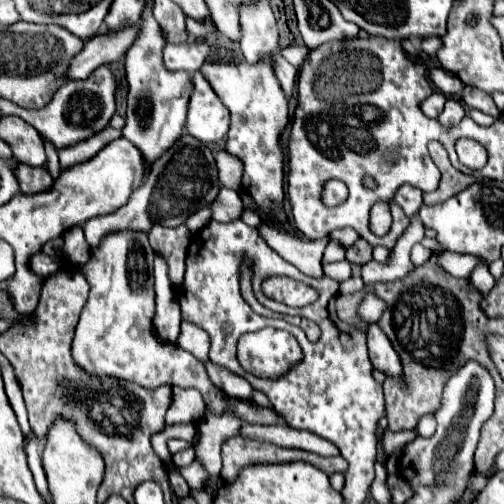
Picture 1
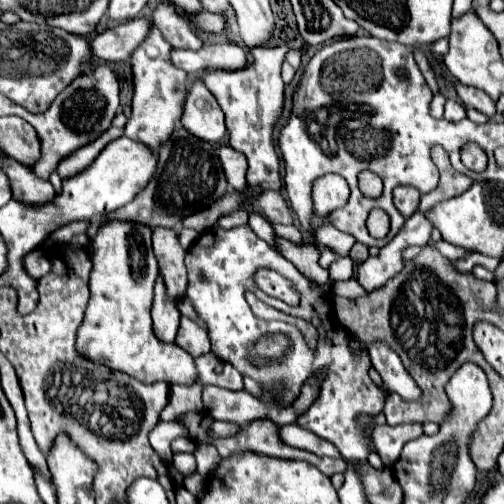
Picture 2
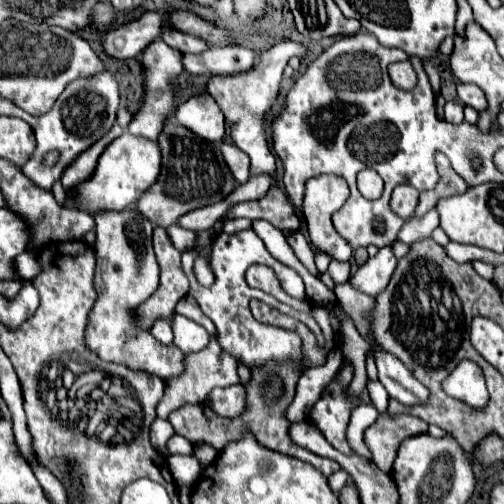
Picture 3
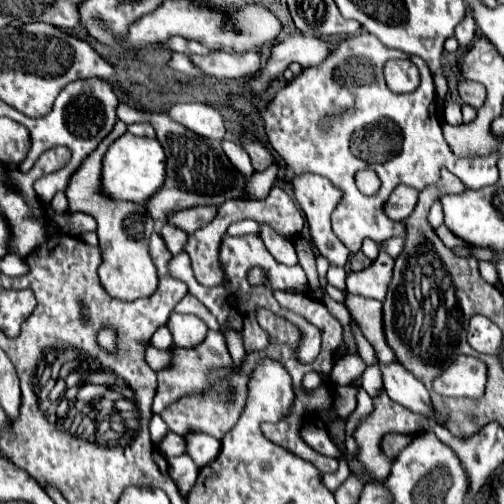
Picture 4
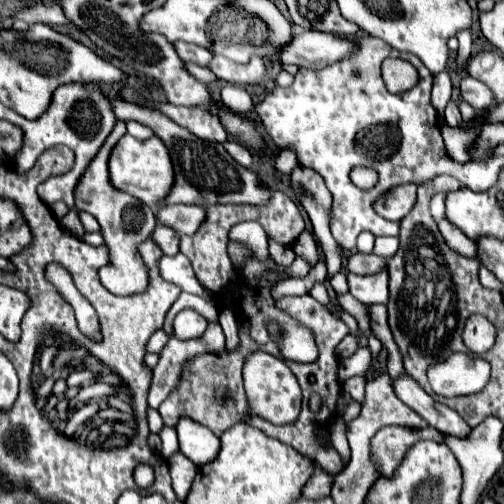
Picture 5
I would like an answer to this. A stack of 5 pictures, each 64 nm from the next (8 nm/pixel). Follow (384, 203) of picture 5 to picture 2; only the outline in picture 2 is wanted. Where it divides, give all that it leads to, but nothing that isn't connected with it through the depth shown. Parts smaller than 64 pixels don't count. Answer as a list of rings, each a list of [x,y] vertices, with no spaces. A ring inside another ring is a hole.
[[[398,186],[394,190],[394,204],[404,218],[412,216],[420,204],[420,192],[414,186]]]

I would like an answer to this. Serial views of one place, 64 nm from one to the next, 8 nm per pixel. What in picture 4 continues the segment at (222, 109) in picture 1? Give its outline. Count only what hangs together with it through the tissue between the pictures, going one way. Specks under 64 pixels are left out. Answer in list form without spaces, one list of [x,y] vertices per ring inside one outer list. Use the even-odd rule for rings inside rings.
[[[188,102],[188,104],[176,104],[170,108],[170,118],[178,124],[186,126],[194,134],[202,138],[222,140],[224,138],[224,120],[222,114],[208,104],[202,102]]]

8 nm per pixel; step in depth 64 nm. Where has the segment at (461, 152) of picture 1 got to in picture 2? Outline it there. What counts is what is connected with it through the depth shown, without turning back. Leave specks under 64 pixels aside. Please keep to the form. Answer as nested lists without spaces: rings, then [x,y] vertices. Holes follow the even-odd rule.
[[[468,142],[461,150],[461,161],[469,170],[482,172],[487,167],[488,158],[479,145]]]

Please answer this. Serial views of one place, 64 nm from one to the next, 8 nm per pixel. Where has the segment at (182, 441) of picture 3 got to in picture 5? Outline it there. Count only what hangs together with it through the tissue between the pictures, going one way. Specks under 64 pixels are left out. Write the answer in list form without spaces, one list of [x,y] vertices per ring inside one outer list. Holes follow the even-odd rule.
[[[164,426],[162,432],[160,432],[160,438],[162,438],[162,456],[164,458],[168,458],[168,456],[172,456],[172,454],[176,454],[180,450],[178,436],[176,436],[176,430],[174,428]]]

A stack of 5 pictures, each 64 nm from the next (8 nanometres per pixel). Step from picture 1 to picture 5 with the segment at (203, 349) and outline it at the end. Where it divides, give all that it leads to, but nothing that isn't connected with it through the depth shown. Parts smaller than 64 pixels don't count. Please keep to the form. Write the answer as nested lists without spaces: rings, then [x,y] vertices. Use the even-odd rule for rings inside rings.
[[[182,310],[172,322],[172,334],[178,340],[194,340],[200,338],[206,330],[208,322],[194,310]]]

